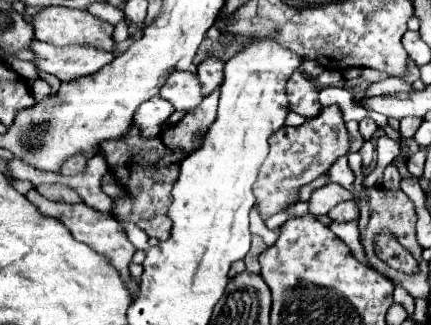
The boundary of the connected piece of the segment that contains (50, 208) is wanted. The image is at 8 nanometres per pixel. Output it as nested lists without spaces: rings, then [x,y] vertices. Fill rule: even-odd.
[[[34,188],[26,192],[26,198],[28,198],[36,208],[40,208],[40,212],[42,212],[44,216],[52,216],[52,218],[56,218],[56,220],[62,220],[62,224],[72,232],[72,236],[74,236],[78,242],[88,244],[94,252],[98,252],[98,254],[102,254],[104,258],[108,258],[110,264],[120,272],[120,276],[122,276],[122,280],[124,280],[128,292],[132,294],[132,298],[138,296],[140,286],[138,286],[138,282],[132,278],[132,274],[130,274],[130,270],[128,270],[128,264],[130,264],[132,254],[134,254],[136,248],[132,246],[132,242],[126,238],[126,234],[124,234],[124,230],[120,228],[120,224],[118,224],[110,214],[98,212],[98,210],[86,206],[84,202],[80,202],[80,204],[62,204],[62,202],[46,200],[44,196],[38,196],[38,192],[36,192]]]

